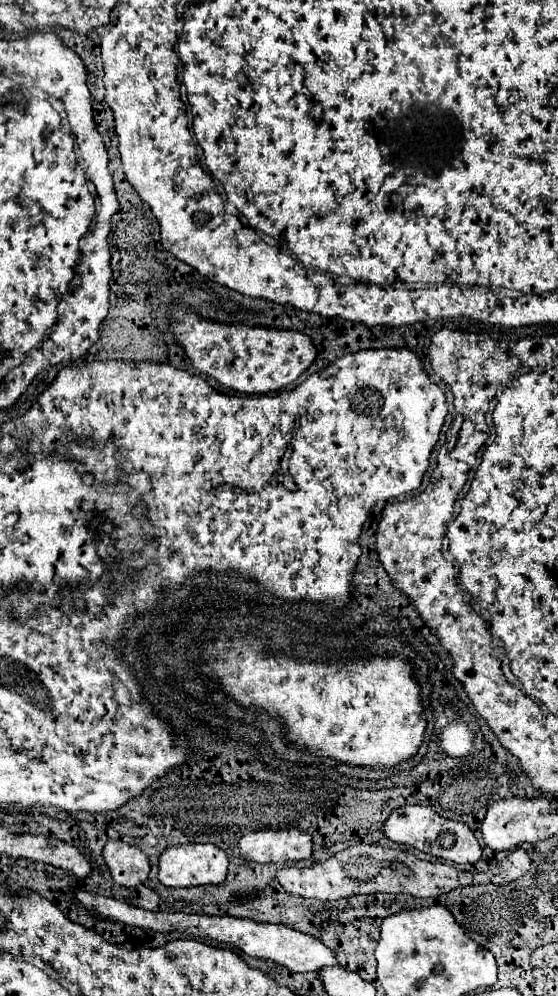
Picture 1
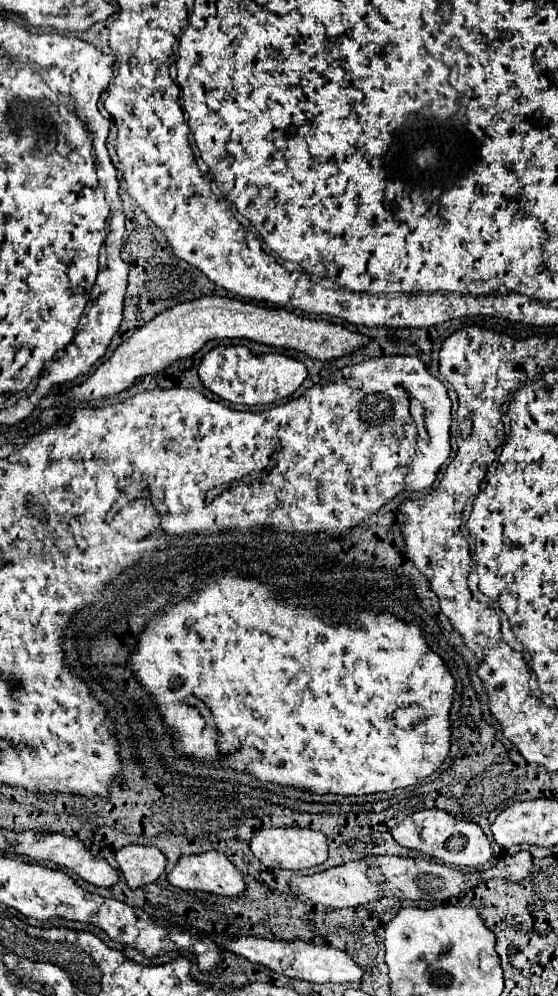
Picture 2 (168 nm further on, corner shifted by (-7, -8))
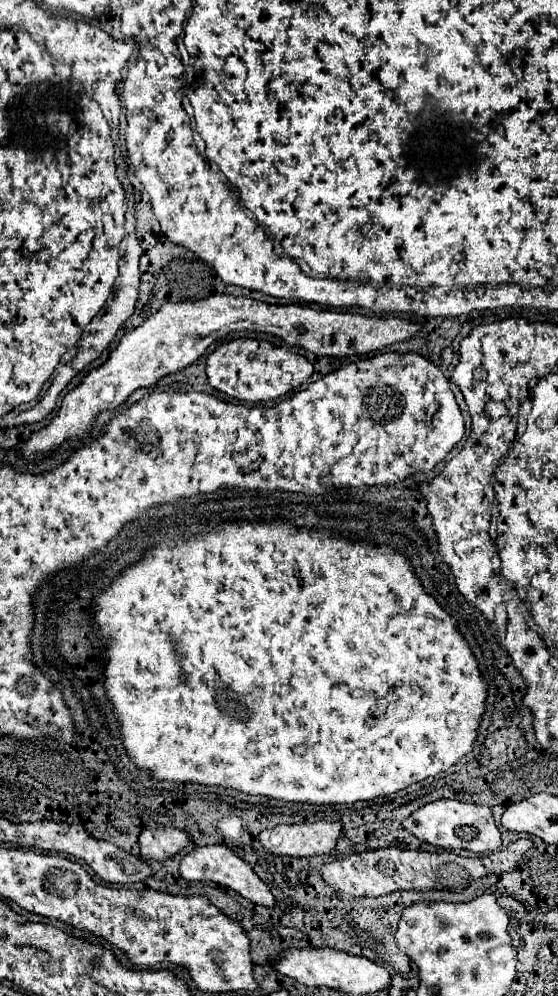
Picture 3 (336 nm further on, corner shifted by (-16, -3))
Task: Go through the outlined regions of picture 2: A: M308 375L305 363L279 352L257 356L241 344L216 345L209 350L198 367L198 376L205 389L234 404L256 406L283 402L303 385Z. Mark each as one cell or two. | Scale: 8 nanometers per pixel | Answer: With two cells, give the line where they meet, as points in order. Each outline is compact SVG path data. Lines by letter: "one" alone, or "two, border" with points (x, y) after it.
A: one

